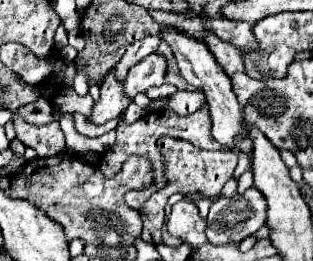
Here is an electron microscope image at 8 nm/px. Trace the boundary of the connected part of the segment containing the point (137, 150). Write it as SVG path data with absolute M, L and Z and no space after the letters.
M205 101L199 111L195 111L193 115L187 115L187 117L181 117L181 115L173 115L173 111L151 111L147 113L145 117L141 117L139 121L127 125L127 123L119 123L117 125L117 141L115 145L105 151L101 157L99 157L99 169L103 171L105 177L115 177L123 163L131 157L131 155L139 155L139 157L147 157L151 161L151 167L153 167L154 182L153 184L142 190L131 190L124 195L124 200L130 207L140 210L143 204L149 199L149 197L163 188L165 185L165 179L161 175L161 153L157 149L157 139L163 137L163 135L169 135L169 137L177 137L177 139L187 139L191 141L195 147L199 147L203 150L209 151L229 151L229 147L223 147L221 143L217 143L211 135L211 111L209 111L209 103Z

